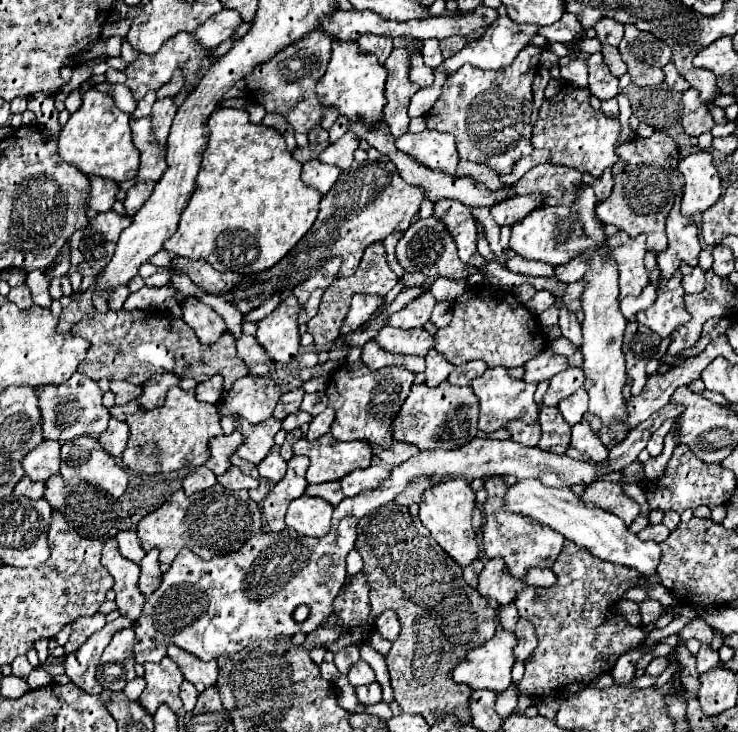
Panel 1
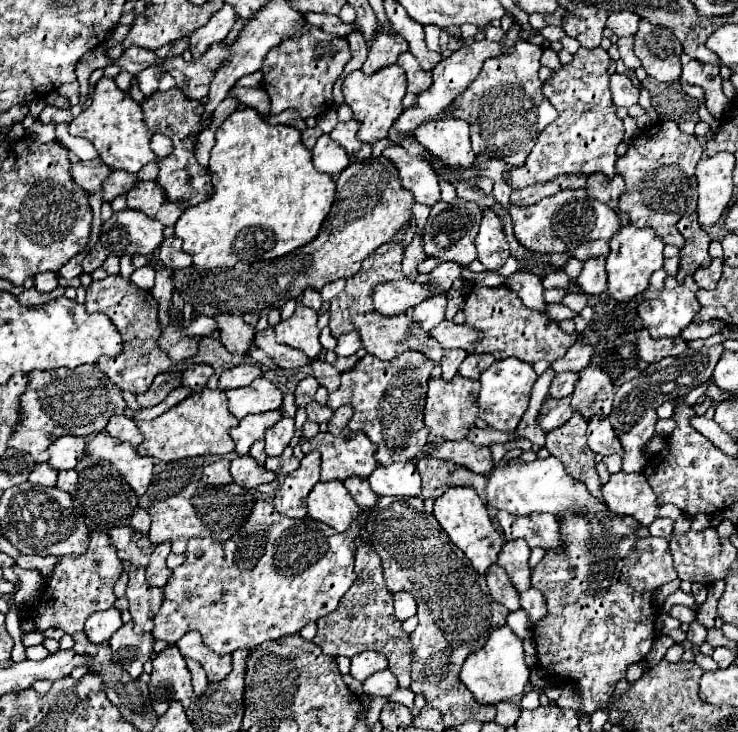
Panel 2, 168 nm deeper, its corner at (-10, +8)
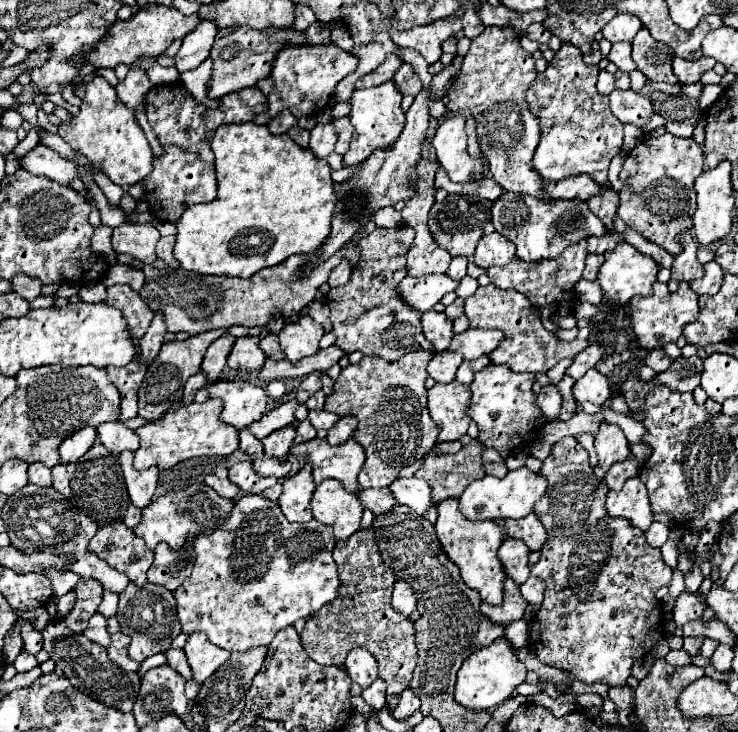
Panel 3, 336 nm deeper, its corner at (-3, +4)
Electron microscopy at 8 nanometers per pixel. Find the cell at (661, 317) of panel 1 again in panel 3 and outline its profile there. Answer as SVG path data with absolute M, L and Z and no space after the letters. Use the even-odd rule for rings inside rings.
M654 282L652 292L648 296L634 296L630 300L630 318L636 338L648 350L676 342L682 334L682 328L688 322L696 320L696 316L698 316L698 294L690 290L688 282L682 282L676 292L670 292L668 286L662 282Z

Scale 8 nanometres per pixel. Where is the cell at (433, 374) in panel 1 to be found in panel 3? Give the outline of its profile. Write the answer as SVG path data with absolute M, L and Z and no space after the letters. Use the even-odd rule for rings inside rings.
M436 352L428 364L428 374L436 382L452 382L458 366L462 364L462 356L456 352Z

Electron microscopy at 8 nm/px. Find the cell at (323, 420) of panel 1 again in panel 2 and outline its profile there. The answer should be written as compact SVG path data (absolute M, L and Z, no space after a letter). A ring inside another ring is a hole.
M341 406L341 408L337 408L335 414L333 414L333 418L331 418L331 422L329 422L329 432L337 436L337 434L349 424L351 416L353 416L353 408L351 408L351 406Z

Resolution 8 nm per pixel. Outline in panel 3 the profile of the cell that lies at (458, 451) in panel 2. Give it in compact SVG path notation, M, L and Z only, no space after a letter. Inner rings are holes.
M484 448L482 450L482 468L486 470L486 474L498 476L498 478L508 472L508 468L504 464L504 458L496 450L492 450L492 448Z

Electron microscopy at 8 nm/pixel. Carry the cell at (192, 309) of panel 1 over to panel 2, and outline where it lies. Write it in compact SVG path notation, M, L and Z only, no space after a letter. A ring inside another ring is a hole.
M219 314L215 320L219 324L219 340L223 342L223 346L233 354L249 354L249 348L255 340L255 328L249 324L245 326L241 316Z

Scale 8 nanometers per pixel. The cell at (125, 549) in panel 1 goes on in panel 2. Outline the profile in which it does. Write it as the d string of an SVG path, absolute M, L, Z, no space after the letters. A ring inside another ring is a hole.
M137 508L133 518L131 518L131 526L143 534L149 534L149 524L151 524L151 518L147 514L145 508Z

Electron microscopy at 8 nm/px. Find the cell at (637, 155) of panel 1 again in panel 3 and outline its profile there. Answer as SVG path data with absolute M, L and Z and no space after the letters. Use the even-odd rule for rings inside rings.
M670 132L658 138L642 138L642 142L626 156L620 172L622 190L618 218L622 218L626 226L640 232L646 240L662 246L666 252L676 256L680 252L676 236L692 228L692 214L696 210L694 180L702 170L704 154L692 138L678 138Z

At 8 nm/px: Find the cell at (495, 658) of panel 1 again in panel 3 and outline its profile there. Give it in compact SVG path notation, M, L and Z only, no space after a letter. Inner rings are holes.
M500 638L486 648L472 652L464 660L462 668L458 670L454 698L468 710L488 710L504 704L504 700L508 700L514 694L514 690L524 682L524 678L526 678L526 668L518 660L512 644L506 638Z

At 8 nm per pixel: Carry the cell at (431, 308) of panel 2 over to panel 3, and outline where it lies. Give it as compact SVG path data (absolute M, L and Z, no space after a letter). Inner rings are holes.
M428 310L422 314L422 332L426 340L434 344L434 350L446 350L452 340L452 320L446 318L446 314Z

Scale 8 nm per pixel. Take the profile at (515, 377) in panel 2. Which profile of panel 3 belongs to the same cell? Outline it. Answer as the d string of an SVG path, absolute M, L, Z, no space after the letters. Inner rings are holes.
M488 364L484 370L476 372L472 382L472 400L468 406L468 416L478 424L478 440L486 448L498 450L500 456L508 456L512 448L530 442L534 438L534 420L540 414L536 396L532 394L534 376L524 372L516 374L506 366Z

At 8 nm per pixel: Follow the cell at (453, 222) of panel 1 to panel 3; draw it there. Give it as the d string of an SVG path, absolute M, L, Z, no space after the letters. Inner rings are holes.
M492 232L492 234L484 234L478 240L474 264L478 264L484 270L492 266L506 266L514 258L514 254L516 254L516 248L508 244L508 238L500 236L498 232Z

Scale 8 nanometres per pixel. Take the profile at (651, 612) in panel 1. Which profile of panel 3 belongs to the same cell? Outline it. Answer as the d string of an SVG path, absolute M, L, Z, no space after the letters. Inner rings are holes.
M682 592L674 606L674 622L678 626L684 626L686 622L700 618L702 610L704 610L704 600L700 598L700 594Z

